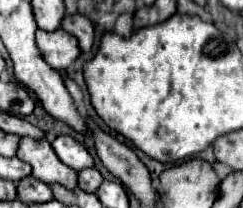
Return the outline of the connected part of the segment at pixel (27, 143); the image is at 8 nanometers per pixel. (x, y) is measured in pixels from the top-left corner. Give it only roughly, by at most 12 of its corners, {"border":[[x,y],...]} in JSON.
{"border":[[23,137],[17,157],[47,185],[77,187],[77,171],[59,161],[47,139]]}

